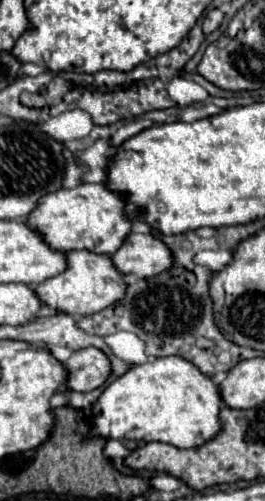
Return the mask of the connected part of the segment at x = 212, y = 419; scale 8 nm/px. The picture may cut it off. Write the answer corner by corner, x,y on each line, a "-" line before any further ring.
166,356
134,366
102,392
96,406
100,408
100,412
94,418
92,434
98,434
102,438
130,438
138,442
166,442
178,448
198,448
222,432
220,410
224,408
224,400
218,384
182,356

